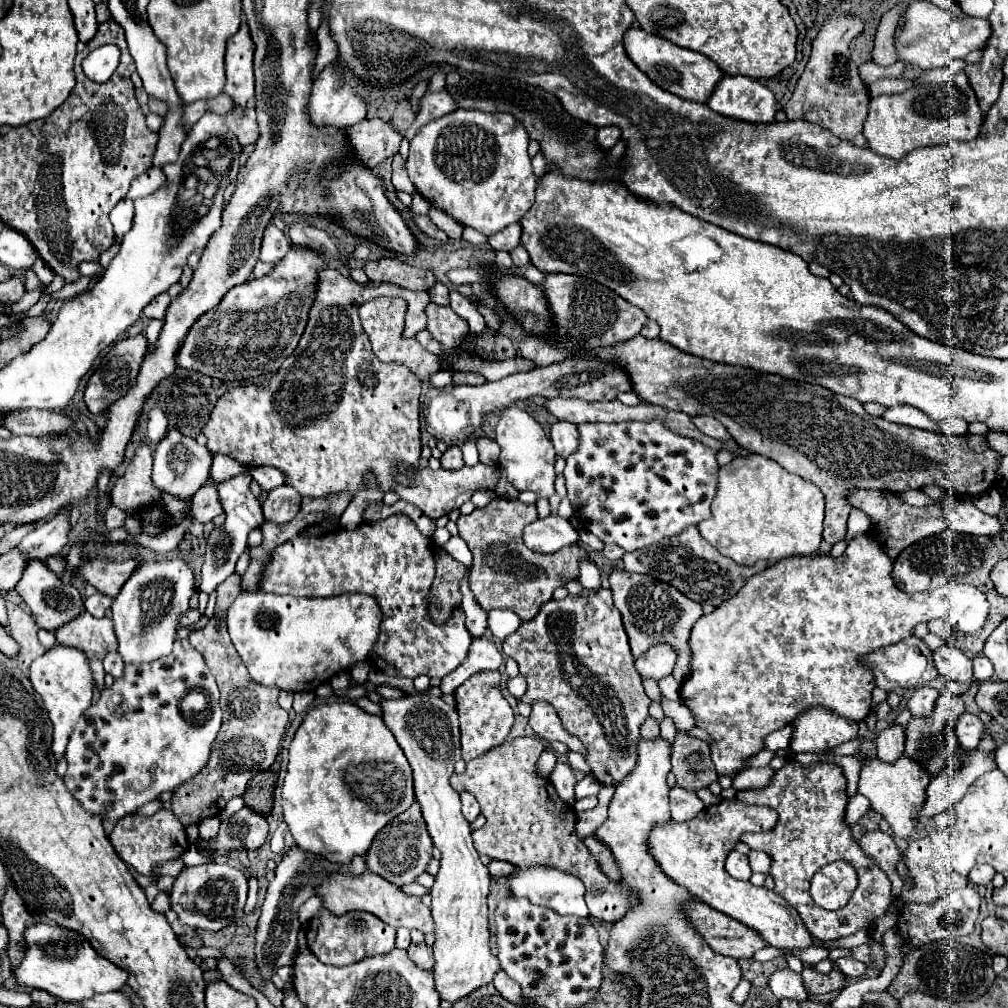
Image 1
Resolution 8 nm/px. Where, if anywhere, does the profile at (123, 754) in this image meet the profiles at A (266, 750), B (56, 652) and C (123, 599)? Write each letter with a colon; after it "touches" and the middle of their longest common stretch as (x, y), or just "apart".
A: touches (219, 706)
B: touches (75, 727)
C: touches (155, 659)

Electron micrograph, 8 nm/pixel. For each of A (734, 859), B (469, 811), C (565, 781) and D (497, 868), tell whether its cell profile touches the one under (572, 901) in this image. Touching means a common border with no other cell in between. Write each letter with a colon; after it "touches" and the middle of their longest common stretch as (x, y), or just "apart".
A: apart
B: apart
C: apart
D: touches (511, 873)

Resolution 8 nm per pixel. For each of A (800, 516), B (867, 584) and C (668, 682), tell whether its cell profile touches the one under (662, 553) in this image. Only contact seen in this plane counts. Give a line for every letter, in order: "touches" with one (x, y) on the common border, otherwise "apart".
A: touches (726, 555)
B: touches (743, 585)
C: apart

